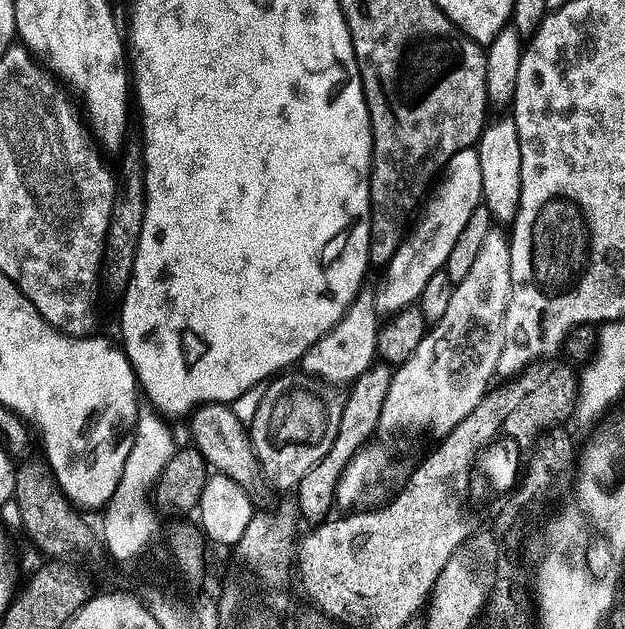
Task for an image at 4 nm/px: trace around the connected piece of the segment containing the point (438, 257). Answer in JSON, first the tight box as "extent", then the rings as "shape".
{"extent":[376,149,484,315],"shape":[[[465,149],[460,151],[460,155],[452,155],[440,174],[436,188],[429,194],[421,210],[422,218],[421,213],[417,218],[418,226],[416,221],[400,251],[396,251],[392,263],[385,266],[382,286],[376,289],[379,314],[393,315],[404,311],[409,305],[421,302],[424,287],[428,287],[432,275],[445,270],[448,255],[452,255],[452,247],[456,247],[456,242],[460,240],[464,227],[468,227],[473,213],[483,205],[484,195],[483,168],[478,149]]]}

